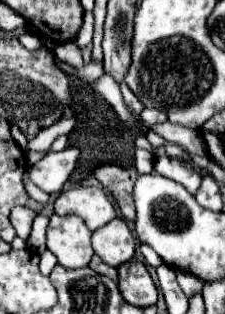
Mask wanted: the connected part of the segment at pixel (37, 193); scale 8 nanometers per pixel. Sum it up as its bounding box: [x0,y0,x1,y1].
[23,172,49,204]

